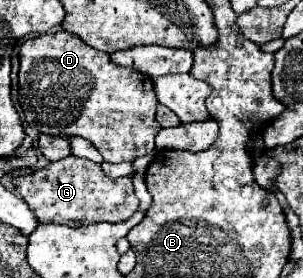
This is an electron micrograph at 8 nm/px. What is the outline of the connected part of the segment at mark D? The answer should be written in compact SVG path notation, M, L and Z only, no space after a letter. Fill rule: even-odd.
M58 31L24 41L20 47L18 77L20 77L18 101L22 105L24 119L38 133L60 137L72 135L84 137L102 153L102 157L108 163L134 161L138 157L154 153L154 137L160 131L160 125L156 125L154 119L158 101L152 81L144 73L112 63L108 53L92 49L90 45L80 41L80 37L68 31Z

